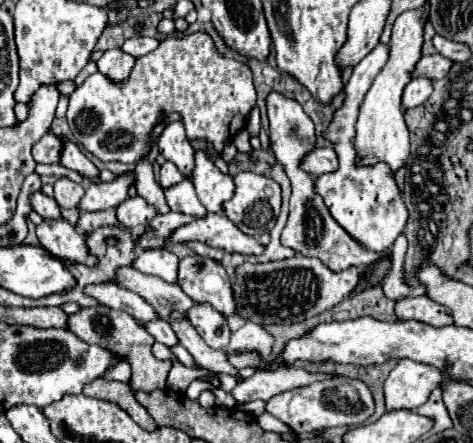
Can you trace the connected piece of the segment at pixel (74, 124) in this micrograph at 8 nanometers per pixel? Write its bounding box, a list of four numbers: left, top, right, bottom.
[66,32,256,164]

